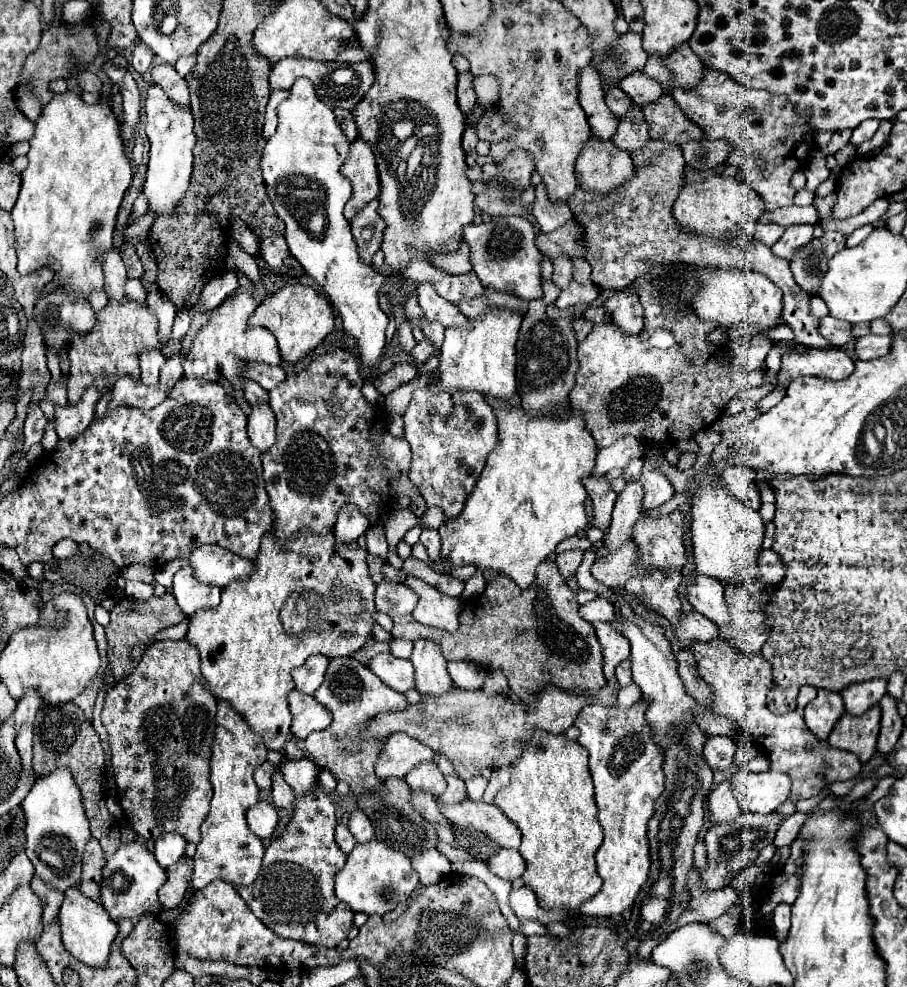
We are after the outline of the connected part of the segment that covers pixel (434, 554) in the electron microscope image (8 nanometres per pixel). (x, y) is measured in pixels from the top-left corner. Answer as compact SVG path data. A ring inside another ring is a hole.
M424 528L422 536L420 536L420 542L426 546L426 550L430 554L430 564L438 572L444 572L444 566L440 566L440 536L438 536L438 530Z

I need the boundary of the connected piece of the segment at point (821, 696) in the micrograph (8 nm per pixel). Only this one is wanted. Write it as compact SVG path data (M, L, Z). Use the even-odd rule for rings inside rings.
M818 690L818 696L806 706L806 726L816 734L818 740L826 742L834 724L844 714L844 702L840 694L828 694L826 690Z

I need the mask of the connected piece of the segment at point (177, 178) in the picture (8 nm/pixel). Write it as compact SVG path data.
M152 84L146 92L146 136L150 140L150 162L144 184L144 196L148 198L148 212L158 216L174 214L176 206L184 200L192 174L192 148L194 148L194 120L188 108L176 108L158 84Z

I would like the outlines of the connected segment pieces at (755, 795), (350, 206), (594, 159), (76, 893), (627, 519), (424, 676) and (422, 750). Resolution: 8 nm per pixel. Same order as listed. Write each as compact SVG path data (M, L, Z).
M746 768L732 776L732 784L742 810L756 814L774 812L782 802L786 802L792 786L790 776L784 772L750 772Z
M356 140L346 164L342 166L342 172L352 182L352 198L344 208L344 218L350 222L370 200L380 194L380 180L376 178L376 162L372 158L372 150L368 150L364 142Z
M590 138L576 160L576 174L580 188L596 194L610 194L622 188L634 176L634 164L628 152L616 148L612 142Z
M76 886L64 892L64 904L60 908L60 928L64 948L86 966L106 966L110 958L110 946L118 934L118 924L108 916L108 912L98 904L84 896Z
M630 480L626 490L618 494L618 500L612 510L612 522L604 536L604 546L596 550L596 560L606 558L632 538L632 528L642 514L642 494L644 488L638 480Z
M418 638L410 660L416 670L416 690L420 694L438 696L452 688L452 678L446 672L446 660L440 654L440 646L432 640Z
M396 732L388 736L388 742L384 744L384 754L380 754L376 762L376 776L380 780L386 780L390 776L404 778L408 770L418 766L420 762L434 762L436 752L422 742L410 738L408 734Z

